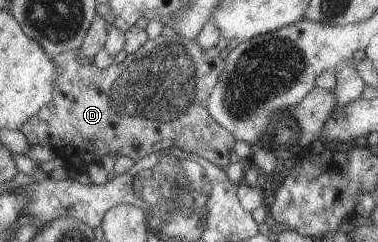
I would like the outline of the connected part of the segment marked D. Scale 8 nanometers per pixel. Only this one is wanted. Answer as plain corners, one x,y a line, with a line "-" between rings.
163,27
159,36
149,39
136,53
127,54
123,62
112,62
105,68
98,67
94,58
84,57
80,48
70,50
64,54
58,54
54,57
57,70
59,71
57,75
56,95
46,107
42,108
36,115
33,115
23,125
21,132
31,145
50,145
57,154
58,163
62,163
66,168
72,170
79,169
79,171
86,171
90,164
94,162
100,164
102,157
108,154
115,156
125,155
137,162
139,159
146,158
147,155
160,153
168,148
180,148
185,152
198,154
225,170
225,167
228,167
232,159
234,159
234,145
236,145
237,139
235,135
232,135
231,131
228,131
228,128
220,125
208,111
208,102
210,101
212,92
215,90
216,84
219,82
220,74
223,73
225,58
225,50
218,49
216,46
205,48
197,39
188,39
168,27

